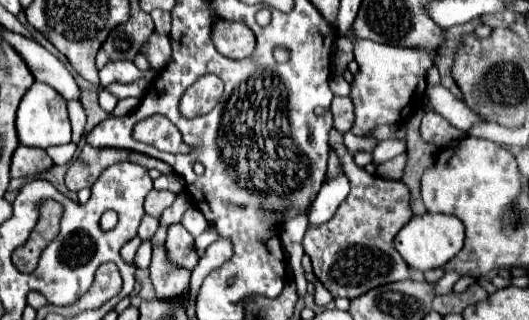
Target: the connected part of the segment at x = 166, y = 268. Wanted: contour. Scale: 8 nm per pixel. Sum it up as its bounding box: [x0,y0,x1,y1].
[150,245,190,299]

